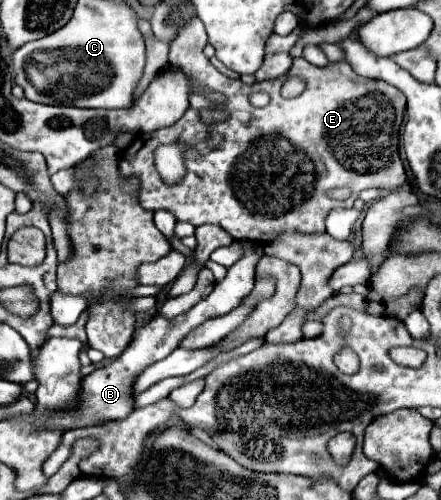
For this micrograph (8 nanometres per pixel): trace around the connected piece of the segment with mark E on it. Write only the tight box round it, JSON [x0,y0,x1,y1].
[120,16,406,244]

